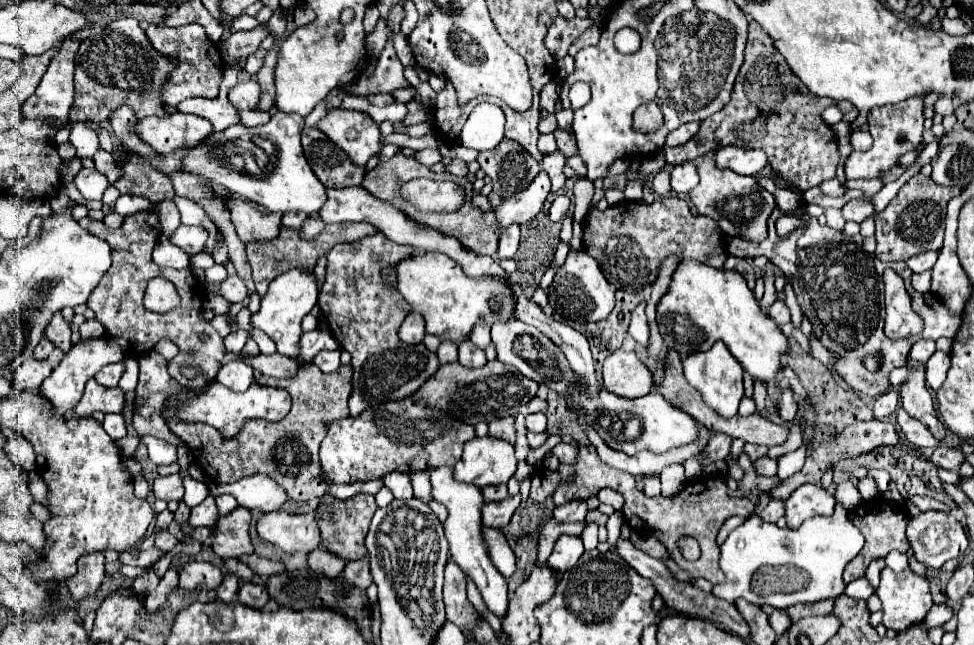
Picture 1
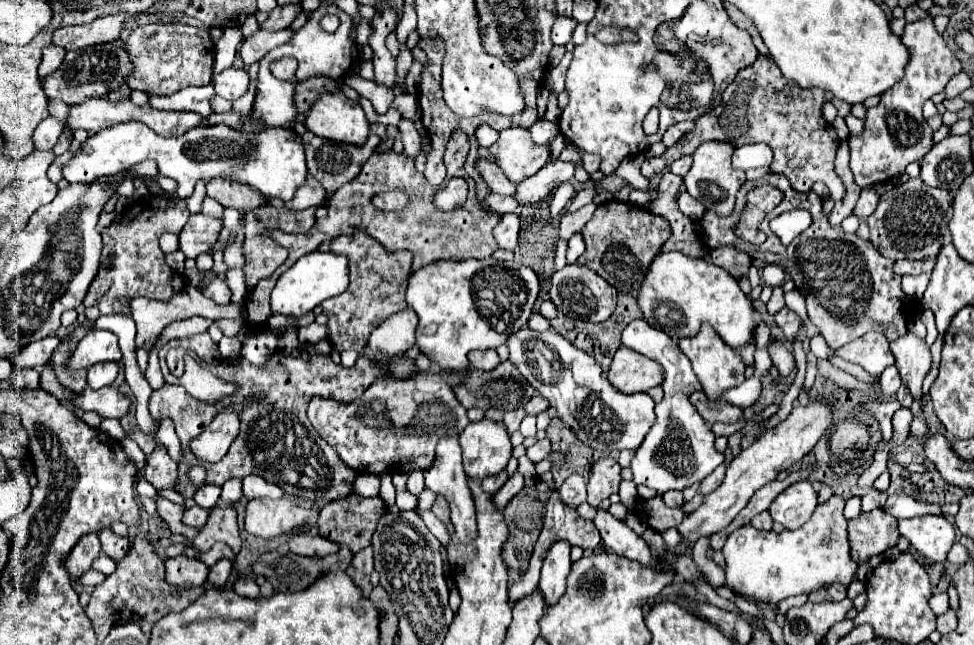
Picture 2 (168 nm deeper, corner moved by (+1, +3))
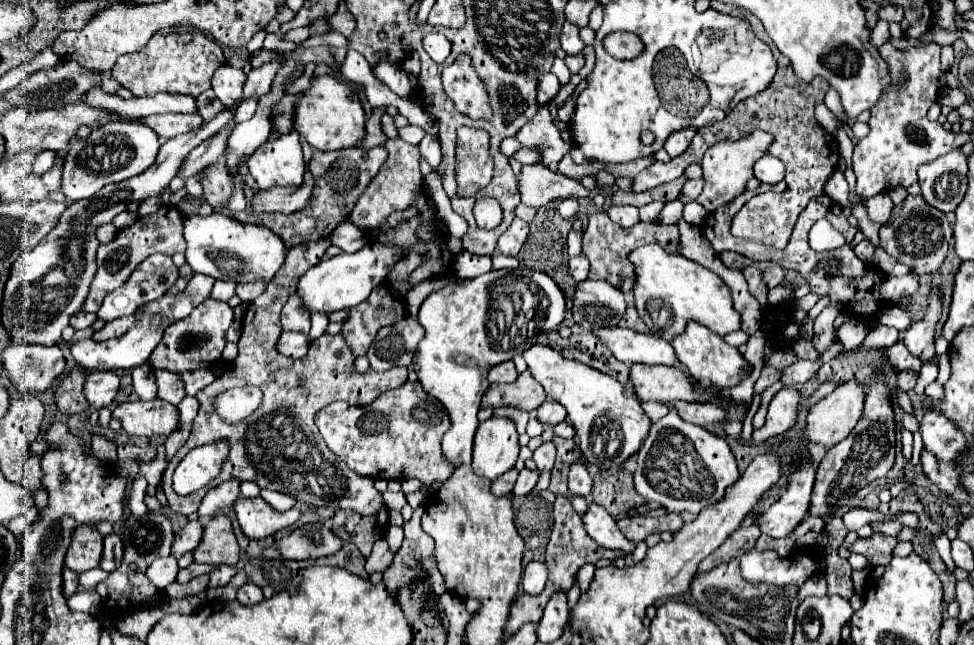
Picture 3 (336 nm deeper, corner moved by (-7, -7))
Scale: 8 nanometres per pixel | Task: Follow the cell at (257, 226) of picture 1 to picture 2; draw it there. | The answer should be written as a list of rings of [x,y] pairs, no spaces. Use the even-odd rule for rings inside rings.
[[[213,177],[207,181],[207,195],[217,199],[223,207],[235,207],[241,213],[247,213],[255,207],[265,205],[263,195],[253,187],[233,181],[231,177]]]

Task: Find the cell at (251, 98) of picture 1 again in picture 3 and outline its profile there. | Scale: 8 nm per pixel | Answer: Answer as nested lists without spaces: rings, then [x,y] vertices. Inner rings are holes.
[[[223,65],[213,75],[213,91],[225,107],[235,107],[243,97],[245,73],[241,69]]]

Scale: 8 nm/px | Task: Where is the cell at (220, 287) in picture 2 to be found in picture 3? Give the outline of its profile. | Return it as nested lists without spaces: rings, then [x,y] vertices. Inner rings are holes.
[[[209,297],[207,301],[197,305],[189,317],[171,323],[165,329],[161,345],[155,347],[155,351],[149,357],[149,365],[157,369],[167,369],[171,373],[211,367],[221,359],[221,351],[225,347],[225,331],[229,329],[231,321],[233,321],[233,309],[229,307],[229,303]]]

